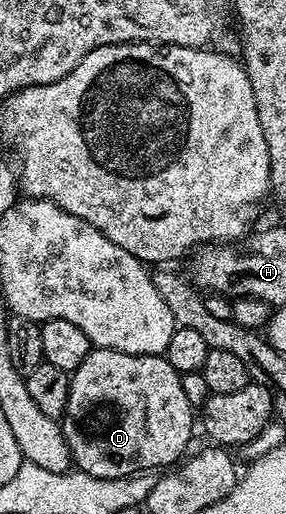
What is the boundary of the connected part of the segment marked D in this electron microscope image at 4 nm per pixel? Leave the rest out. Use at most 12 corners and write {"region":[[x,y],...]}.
{"region":[[91,347],[61,428],[96,478],[166,470],[196,409],[165,355]]}

